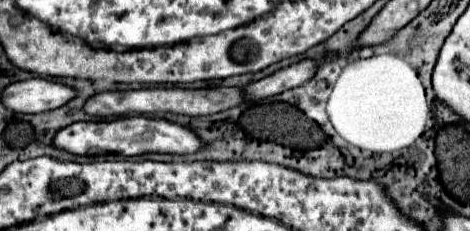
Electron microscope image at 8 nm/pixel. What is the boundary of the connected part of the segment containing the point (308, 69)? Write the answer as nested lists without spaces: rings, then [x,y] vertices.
[[[303,59],[299,63],[293,63],[285,69],[275,71],[269,77],[257,81],[257,83],[247,85],[245,87],[245,97],[263,99],[263,97],[271,97],[271,95],[283,93],[287,89],[299,87],[301,83],[309,81],[317,73],[317,67],[319,67],[319,59]]]

